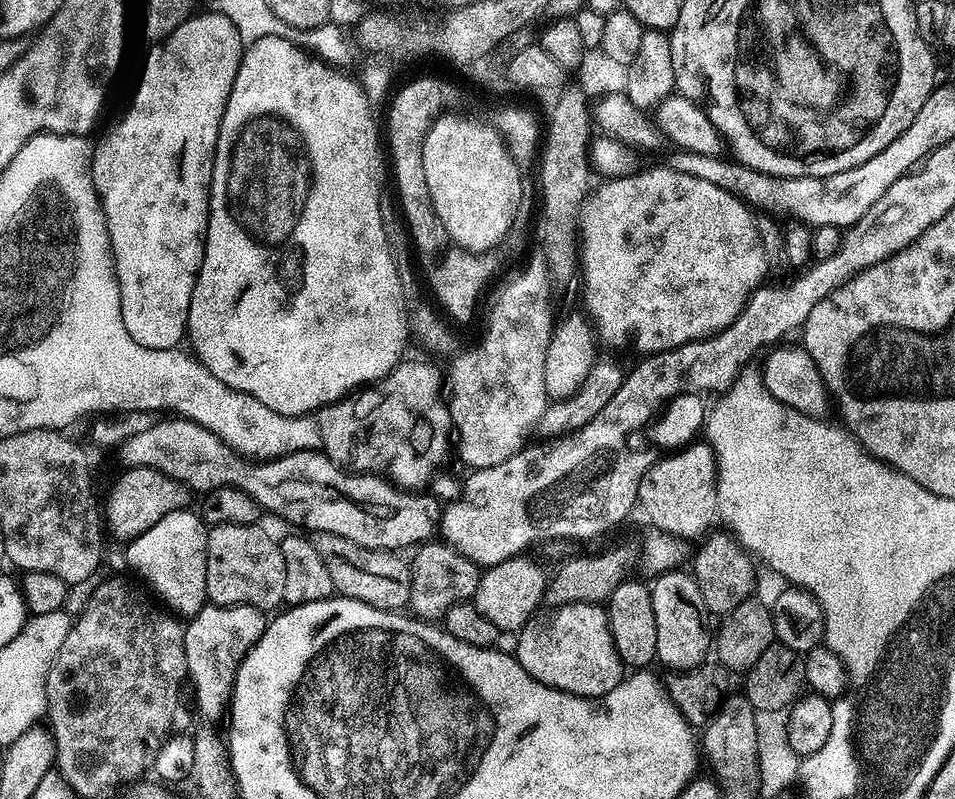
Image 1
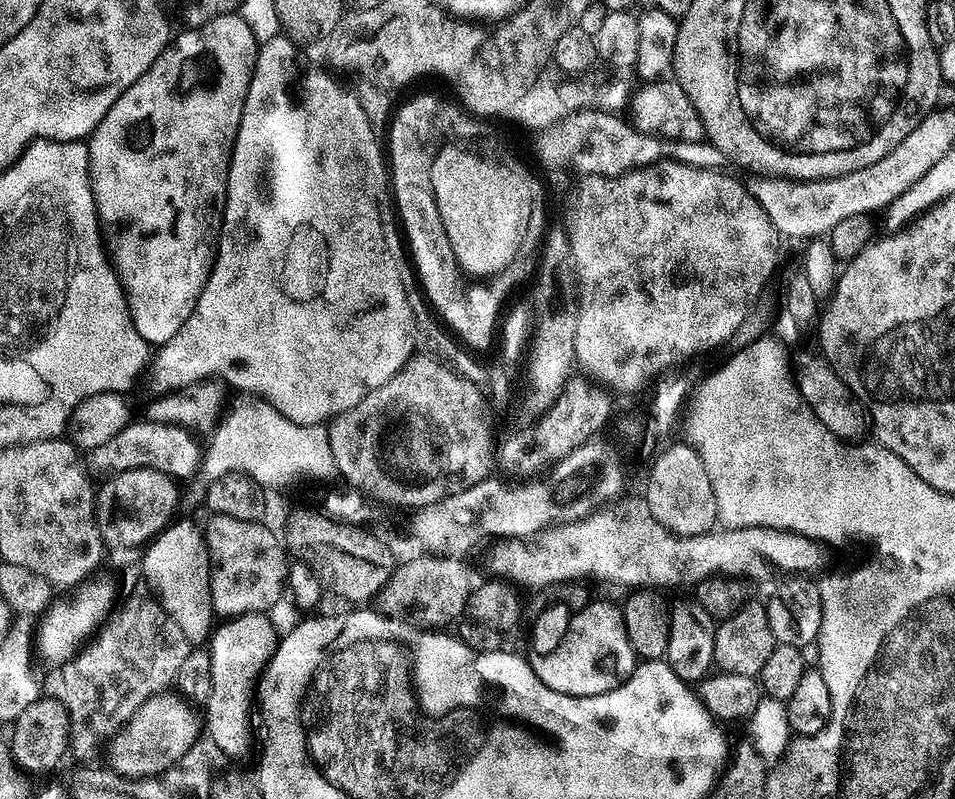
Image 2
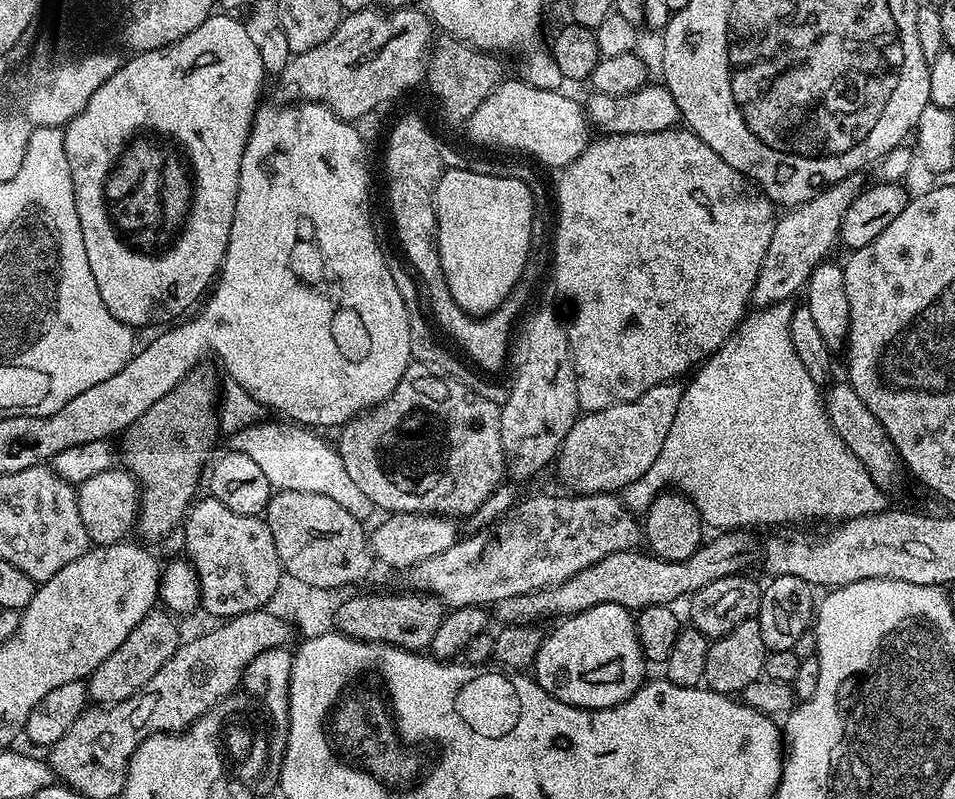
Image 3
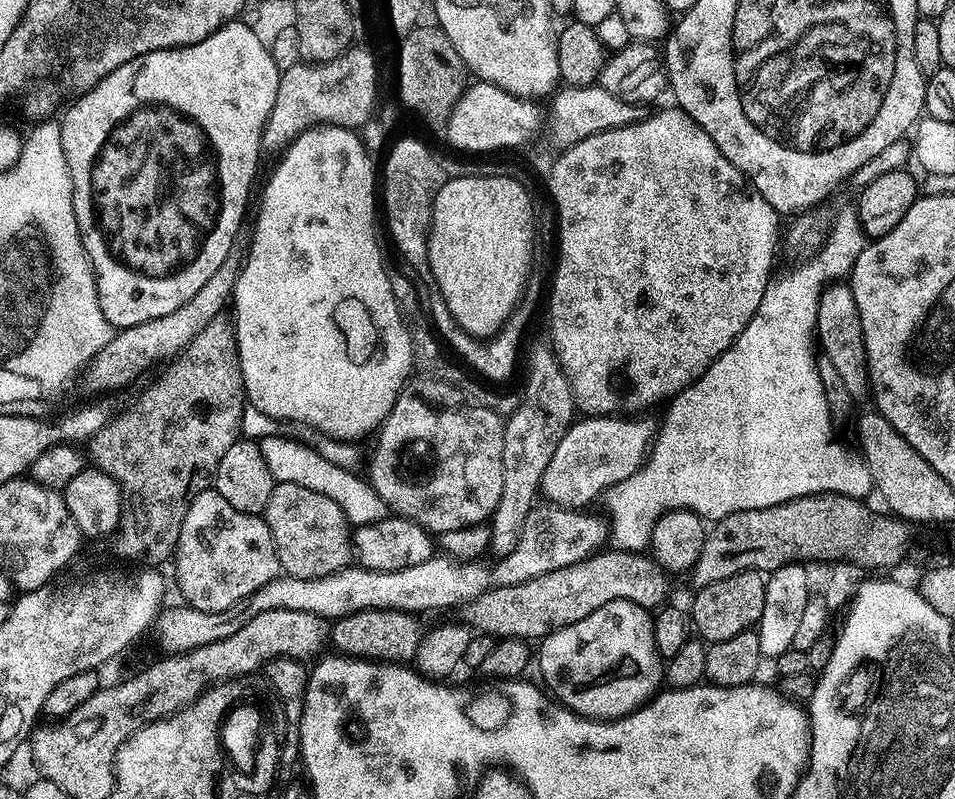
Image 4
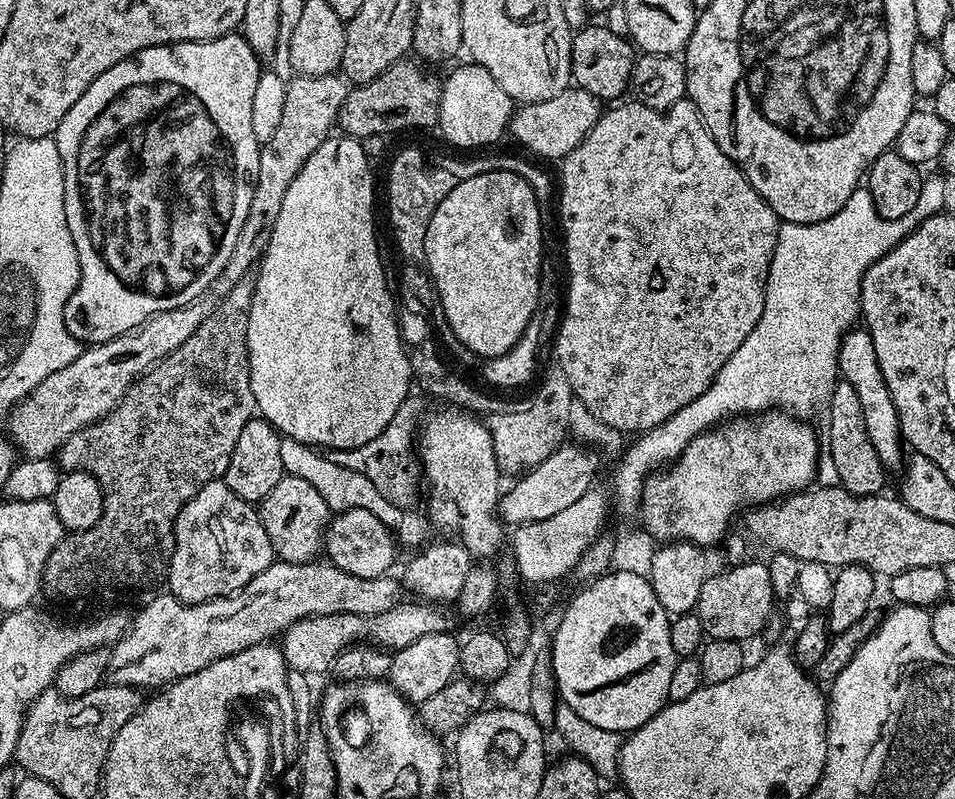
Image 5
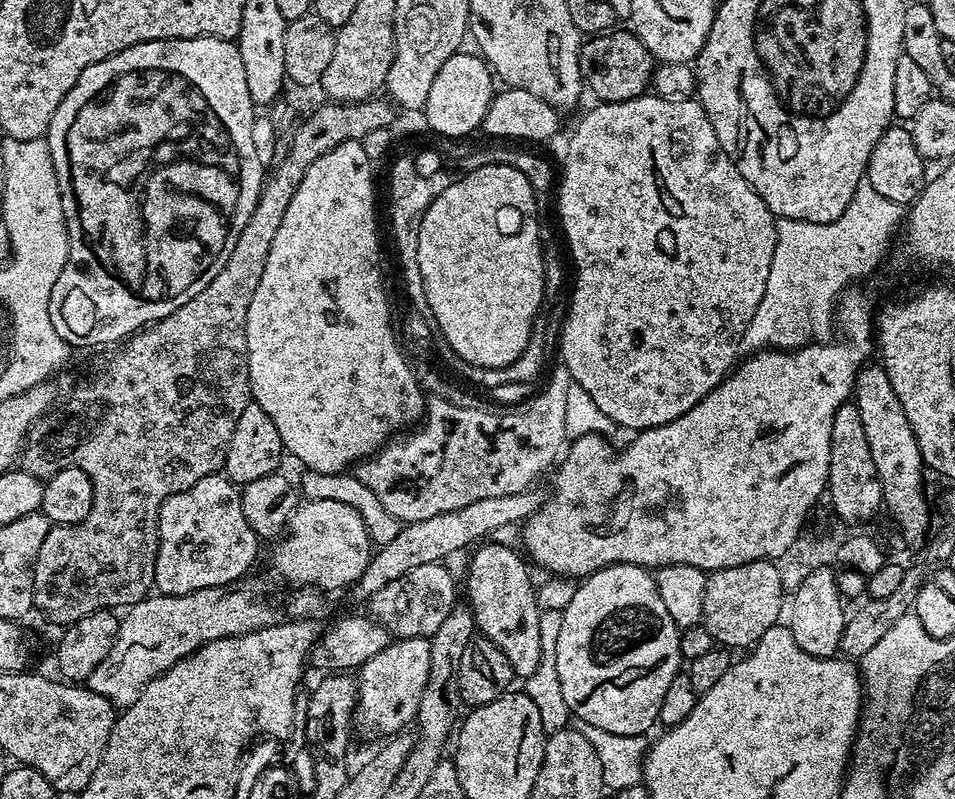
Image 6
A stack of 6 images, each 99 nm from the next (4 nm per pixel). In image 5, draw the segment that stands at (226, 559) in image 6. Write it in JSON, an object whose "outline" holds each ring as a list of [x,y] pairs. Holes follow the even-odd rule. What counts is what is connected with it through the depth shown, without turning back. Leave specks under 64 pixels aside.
{"outline":[[[223,479],[212,480],[206,486],[202,486],[202,490],[198,490],[198,494],[194,494],[194,498],[190,498],[190,502],[186,502],[186,506],[182,506],[182,510],[176,519],[174,542],[176,545],[174,546],[174,554],[168,563],[166,585],[168,584],[167,591],[175,596],[177,600],[182,601],[183,604],[201,604],[202,602],[213,600],[214,598],[233,596],[236,592],[241,592],[254,578],[258,578],[258,574],[262,574],[262,570],[266,570],[274,562],[270,534],[266,534],[266,526],[262,526],[259,511],[257,511],[249,501],[238,498],[238,494],[234,494],[234,490],[230,490],[230,486],[226,486]]]}

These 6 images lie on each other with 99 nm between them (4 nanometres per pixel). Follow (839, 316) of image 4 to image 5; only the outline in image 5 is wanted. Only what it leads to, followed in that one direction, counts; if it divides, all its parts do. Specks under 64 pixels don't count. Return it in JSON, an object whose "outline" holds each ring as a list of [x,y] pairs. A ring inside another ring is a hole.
{"outline":[[[852,328],[845,333],[840,341],[839,348],[839,375],[850,382],[857,391],[861,401],[862,418],[865,419],[866,430],[869,431],[870,442],[878,453],[878,458],[885,469],[899,469],[904,460],[903,436],[900,433],[897,410],[890,396],[890,390],[886,386],[886,380],[882,377],[882,370],[878,364],[878,356],[875,353],[873,339],[867,329]]]}

